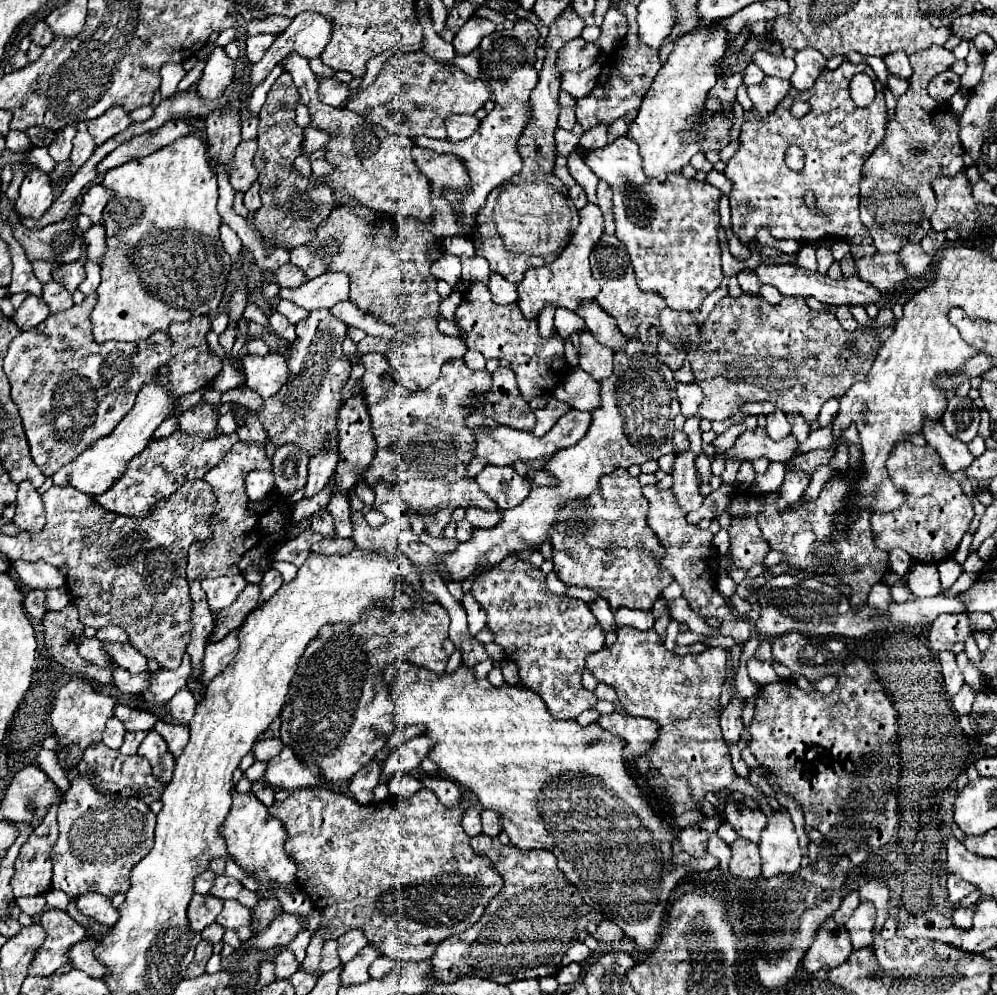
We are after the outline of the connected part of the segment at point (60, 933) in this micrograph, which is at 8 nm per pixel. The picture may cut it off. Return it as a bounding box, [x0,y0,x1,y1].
[29,908,87,976]

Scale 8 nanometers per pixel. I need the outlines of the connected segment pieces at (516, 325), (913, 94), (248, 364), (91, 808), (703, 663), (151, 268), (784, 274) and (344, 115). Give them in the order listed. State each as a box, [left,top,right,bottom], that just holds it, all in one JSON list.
[[457,282,567,402],[861,46,963,252],[243,354,289,398],[51,776,155,898],[585,626,767,828],[91,134,231,342],[755,264,881,306],[285,54,433,222]]

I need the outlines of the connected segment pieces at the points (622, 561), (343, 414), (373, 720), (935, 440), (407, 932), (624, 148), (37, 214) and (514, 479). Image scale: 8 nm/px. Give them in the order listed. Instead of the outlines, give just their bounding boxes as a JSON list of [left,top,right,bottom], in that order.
[[549,470,673,612],[335,396,375,494],[281,604,449,784],[923,420,973,472],[269,788,503,962],[583,136,723,312],[15,168,53,218],[475,466,529,510]]

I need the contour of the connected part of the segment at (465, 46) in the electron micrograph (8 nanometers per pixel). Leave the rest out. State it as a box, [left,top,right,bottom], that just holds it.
[453,18,495,56]

